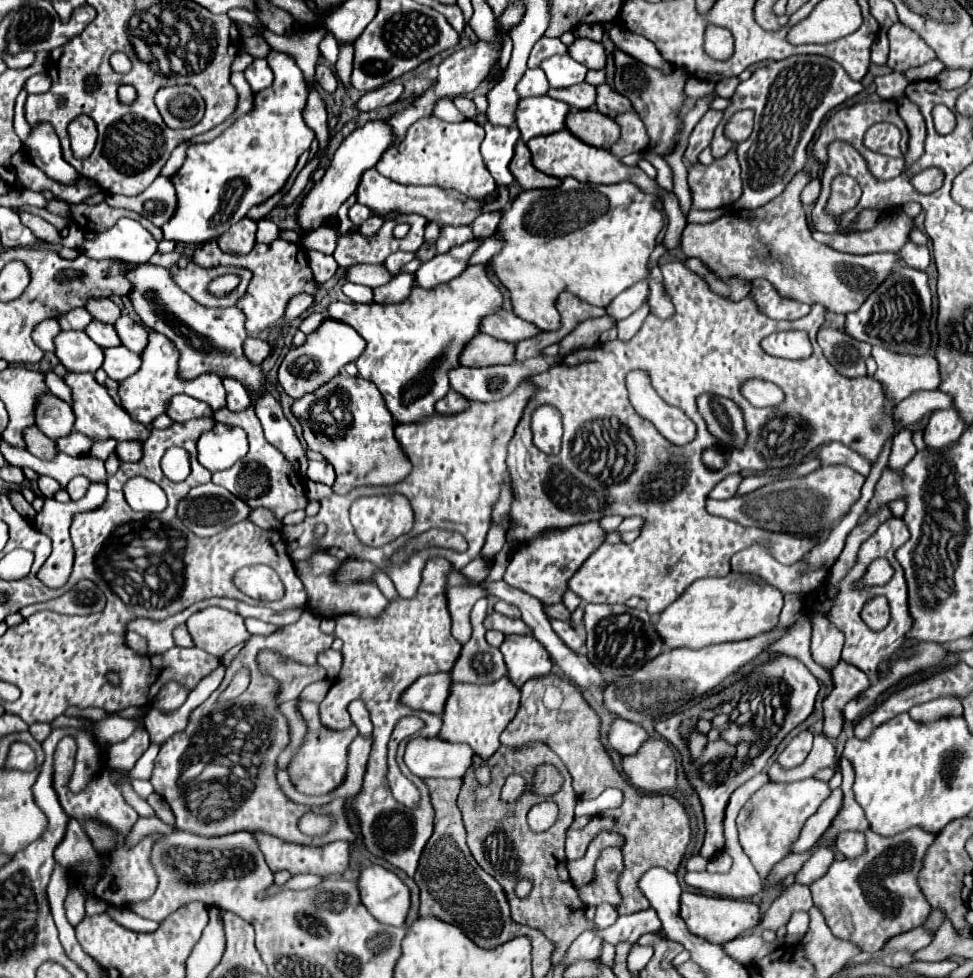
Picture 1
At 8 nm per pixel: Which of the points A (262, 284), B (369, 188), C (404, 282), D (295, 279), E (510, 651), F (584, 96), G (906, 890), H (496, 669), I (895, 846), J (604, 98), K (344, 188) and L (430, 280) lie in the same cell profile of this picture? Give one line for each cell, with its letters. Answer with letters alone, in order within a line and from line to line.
A D
B
C
E
F
G I
H
J
K
L

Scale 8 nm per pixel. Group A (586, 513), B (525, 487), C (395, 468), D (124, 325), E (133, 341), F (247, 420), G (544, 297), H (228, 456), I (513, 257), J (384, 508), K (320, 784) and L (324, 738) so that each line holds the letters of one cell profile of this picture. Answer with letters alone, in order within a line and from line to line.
A B
C
D E
F
G I
H
J
K L

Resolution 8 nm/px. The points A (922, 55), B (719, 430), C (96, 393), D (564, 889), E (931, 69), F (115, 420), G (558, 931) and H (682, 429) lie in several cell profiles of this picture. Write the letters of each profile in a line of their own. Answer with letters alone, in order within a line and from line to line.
A
B
C F
D G
E
H

